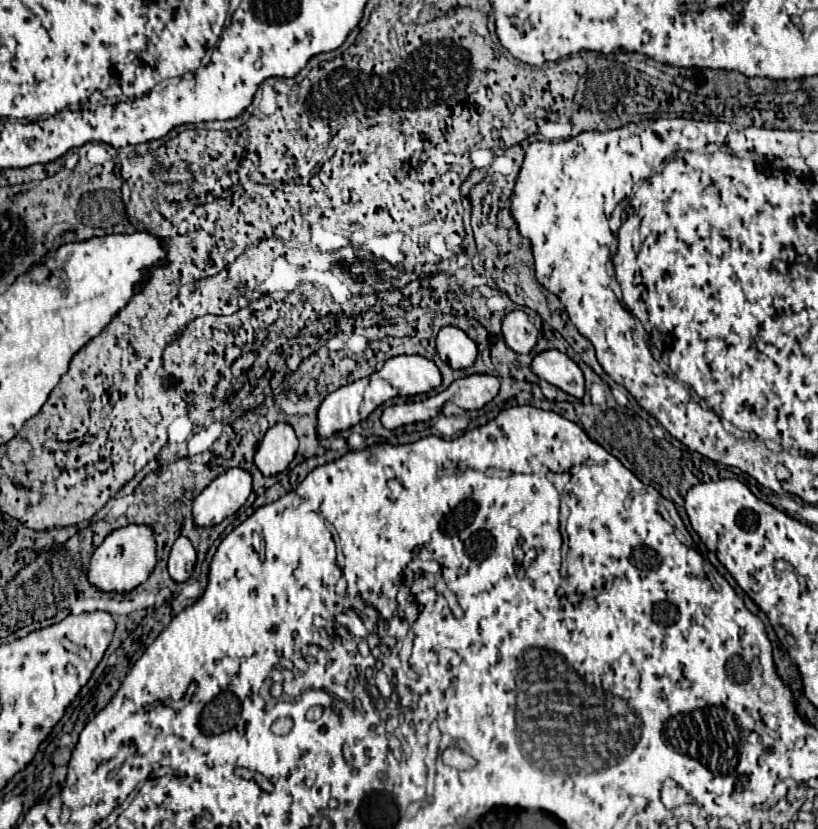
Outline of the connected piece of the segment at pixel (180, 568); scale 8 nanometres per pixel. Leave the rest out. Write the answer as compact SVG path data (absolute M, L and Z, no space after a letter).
M178 537L168 559L168 573L176 583L186 583L196 565L196 551L186 537Z

